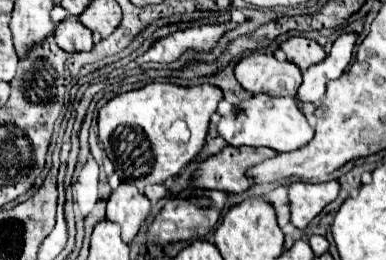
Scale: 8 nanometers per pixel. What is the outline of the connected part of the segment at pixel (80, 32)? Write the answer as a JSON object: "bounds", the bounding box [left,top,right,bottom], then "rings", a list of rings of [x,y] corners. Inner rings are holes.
{"bounds":[56,16,94,52],"rings":[[[66,16],[58,26],[56,26],[56,44],[66,50],[66,52],[78,52],[78,50],[90,50],[94,46],[92,32],[82,26],[78,18]]]}

